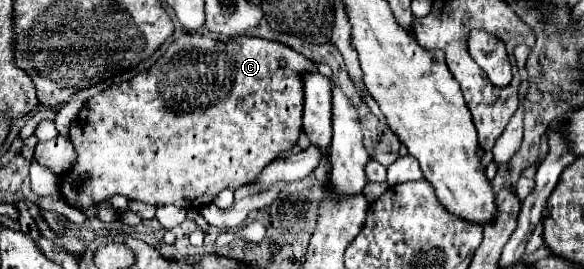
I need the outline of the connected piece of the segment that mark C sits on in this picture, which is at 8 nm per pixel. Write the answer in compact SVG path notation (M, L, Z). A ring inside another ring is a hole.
M184 34L184 36L176 38L168 46L166 54L150 70L138 72L134 78L130 78L126 82L108 86L106 90L98 92L84 104L84 108L80 110L80 114L76 116L76 120L72 122L72 128L70 128L70 140L76 146L78 164L76 164L76 170L72 170L72 174L66 174L62 178L62 184L60 184L62 196L66 198L66 202L70 206L76 206L76 208L100 204L104 200L110 200L114 194L122 194L128 200L138 200L138 202L152 204L152 206L174 204L178 208L200 208L200 206L210 204L218 196L218 192L222 192L224 188L234 192L234 190L254 182L258 178L258 174L262 172L262 168L266 168L274 158L278 158L278 154L294 148L298 142L298 136L302 132L302 108L304 108L302 72L318 72L318 68L312 60L308 60L300 52L294 52L290 46L280 44L280 42L254 38L254 36L232 38L228 42L212 40L212 38L206 38L200 34ZM280 58L286 58L286 62L288 62L286 68L278 68Z

